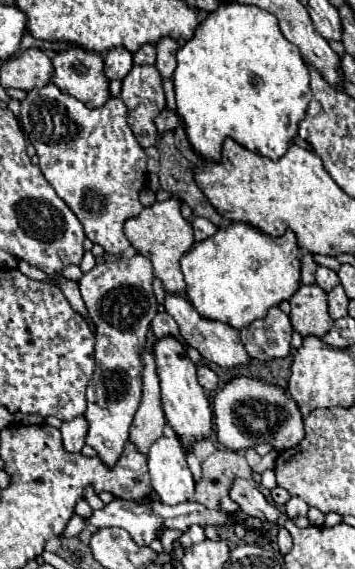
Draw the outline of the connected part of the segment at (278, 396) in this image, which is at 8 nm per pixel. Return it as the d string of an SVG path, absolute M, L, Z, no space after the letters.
M246 375L234 377L214 395L214 423L218 441L230 451L254 449L262 443L270 443L274 451L284 451L304 439L304 421L298 403L280 385Z

